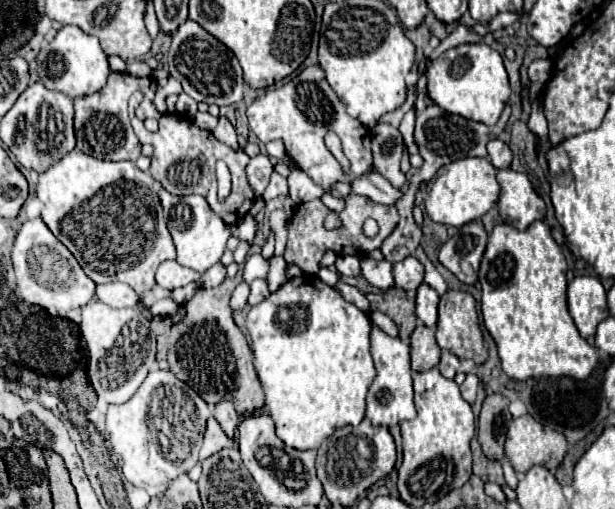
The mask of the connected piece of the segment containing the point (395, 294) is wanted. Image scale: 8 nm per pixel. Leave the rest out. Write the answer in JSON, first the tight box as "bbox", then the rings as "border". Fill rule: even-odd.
{"bbox":[367,288,417,340],"border":[[[391,288],[381,294],[367,294],[367,300],[371,302],[371,310],[381,310],[397,324],[399,338],[407,340],[411,336],[417,326],[415,300],[409,298],[405,290]]]}

